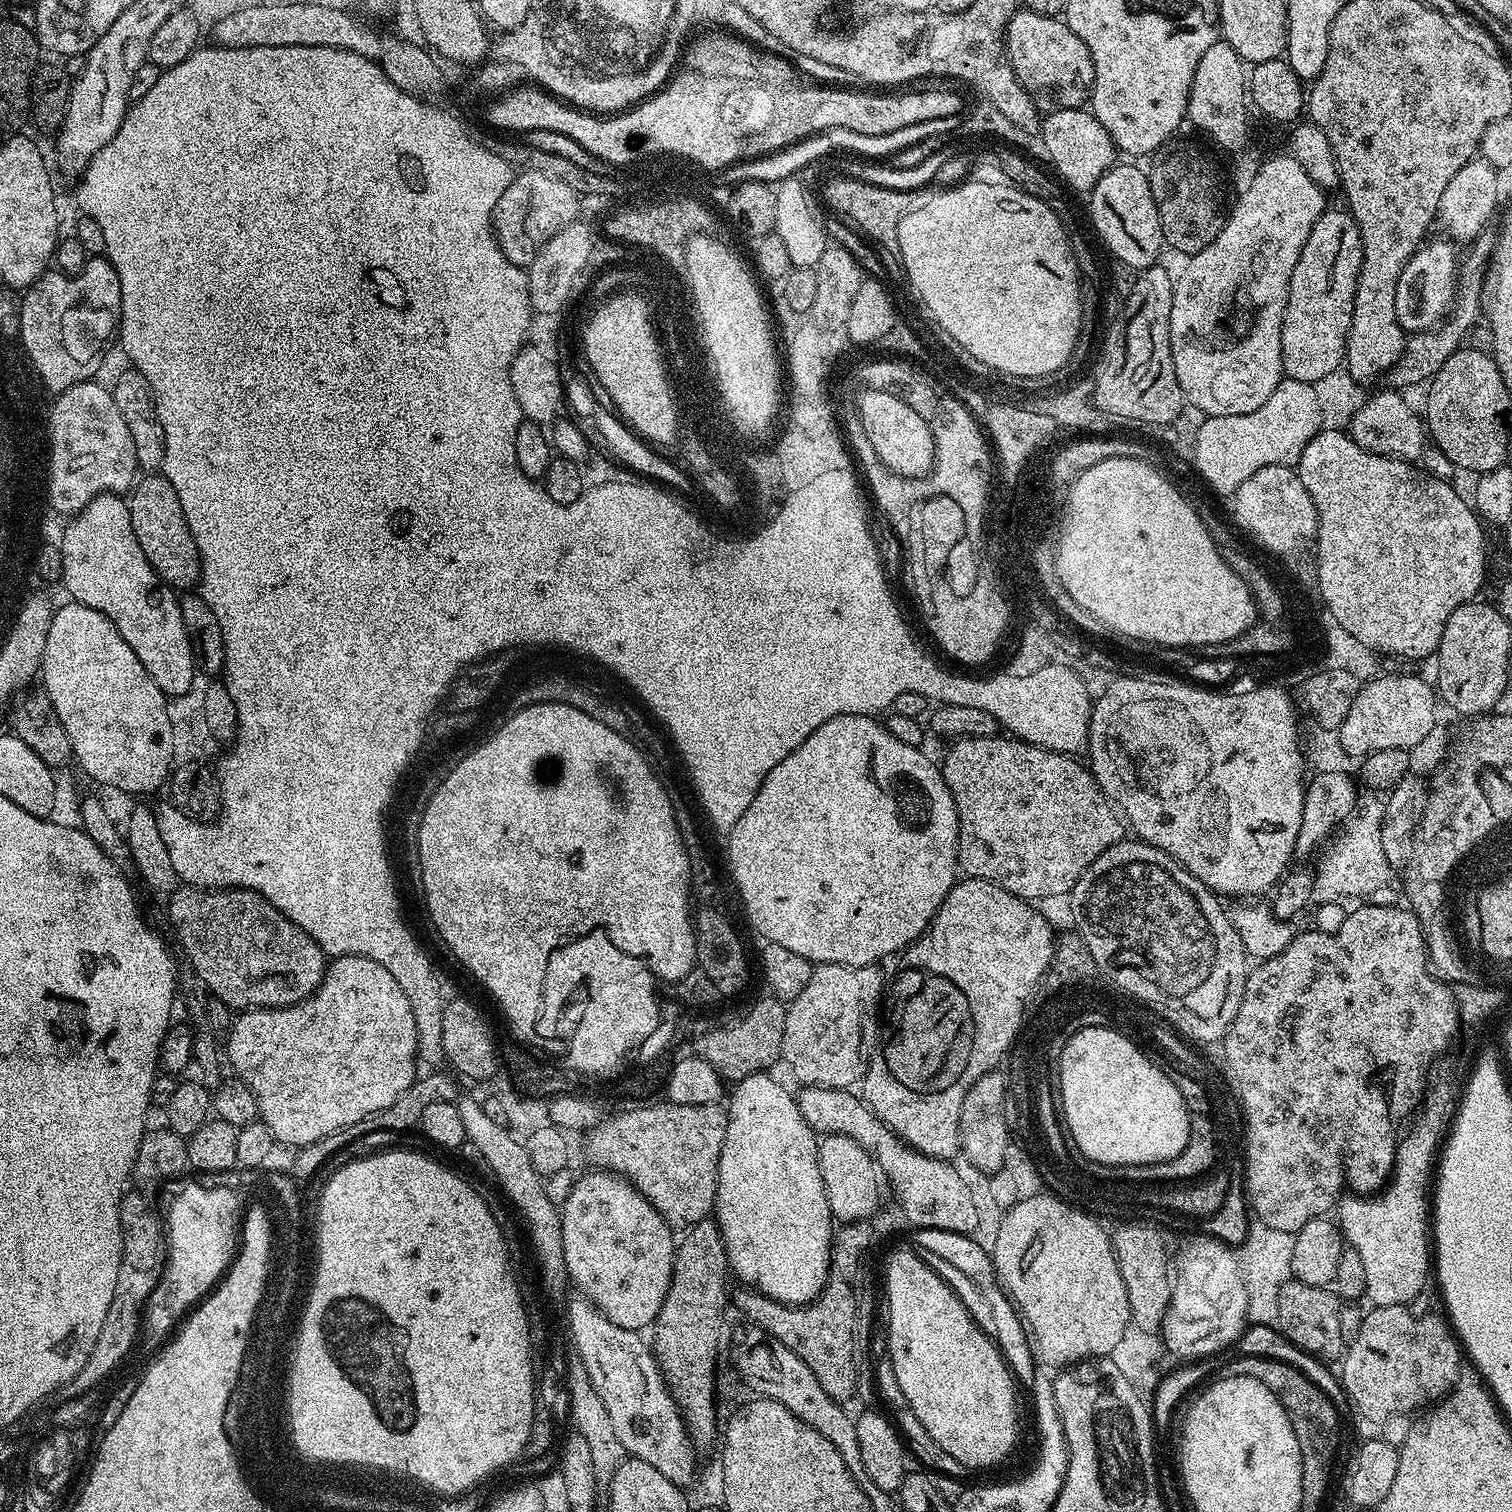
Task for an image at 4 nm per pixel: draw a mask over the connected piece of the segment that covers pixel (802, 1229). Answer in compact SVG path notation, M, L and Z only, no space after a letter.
M767 1071L755 1072L746 1078L735 1081L733 1090L726 1100L728 1125L726 1126L726 1138L722 1142L722 1154L718 1162L718 1174L716 1175L716 1206L714 1219L720 1228L724 1239L724 1249L728 1255L728 1267L733 1277L740 1279L741 1285L756 1289L763 1296L769 1296L771 1300L777 1300L783 1304L809 1304L819 1296L824 1289L824 1283L828 1280L828 1267L832 1261L832 1237L834 1235L834 1217L830 1210L830 1202L826 1198L826 1186L822 1182L822 1170L818 1166L817 1133L802 1118L802 1110L796 1105L796 1096L788 1093L774 1077L768 1076Z

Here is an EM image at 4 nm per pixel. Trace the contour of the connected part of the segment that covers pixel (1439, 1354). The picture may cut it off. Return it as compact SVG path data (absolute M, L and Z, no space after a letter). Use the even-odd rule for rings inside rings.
M1404 1306L1373 1307L1371 1311L1372 1313L1368 1312L1363 1317L1358 1336L1352 1344L1347 1345L1342 1357L1342 1383L1353 1409L1356 1407L1368 1420L1382 1422L1391 1416L1415 1413L1415 1408L1423 1409L1447 1396L1457 1387L1461 1379L1462 1345L1453 1329L1443 1319L1440 1321L1436 1316L1415 1316L1414 1313L1408 1312L1412 1310Z

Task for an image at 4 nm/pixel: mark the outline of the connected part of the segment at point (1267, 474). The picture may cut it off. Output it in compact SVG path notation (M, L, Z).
M1286 464L1262 466L1238 486L1231 497L1232 512L1236 520L1261 544L1272 552L1295 553L1304 543L1316 535L1316 511L1314 502L1300 481L1300 473Z

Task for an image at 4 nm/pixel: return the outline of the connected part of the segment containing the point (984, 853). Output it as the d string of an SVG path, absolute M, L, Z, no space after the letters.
M1004 734L961 736L955 742L949 744L952 745L949 746L948 753L945 754L944 760L942 759L942 771L944 773L946 786L954 798L954 806L958 810L960 833L958 834L956 862L959 871L963 873L965 877L975 878L977 880L989 880L998 886L1002 886L1010 894L1019 896L1020 899L1029 902L1044 900L1047 896L1067 897L1069 893L1071 893L1072 887L1078 882L1080 875L1082 875L1106 849L1114 846L1120 840L1125 839L1125 821L1121 819L1112 801L1105 796L1102 789L1098 786L1098 782L1092 777L1091 767L1084 765L1083 768L1083 766L1076 761L1079 759L1077 759L1075 755L1051 752L1045 748L1027 744L1024 740L1009 738Z

